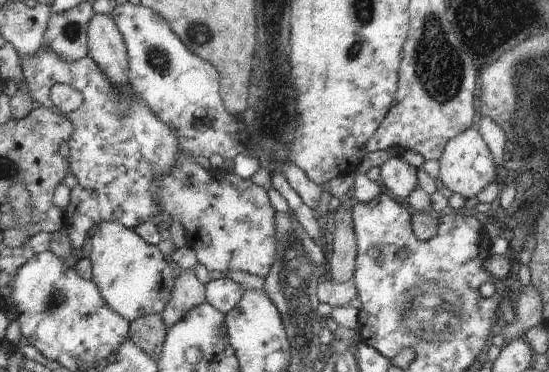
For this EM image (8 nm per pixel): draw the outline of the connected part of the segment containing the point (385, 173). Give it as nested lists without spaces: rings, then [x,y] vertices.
[[[392,156],[380,166],[379,177],[395,196],[406,200],[418,187],[417,171],[417,168],[409,165],[402,157]]]

